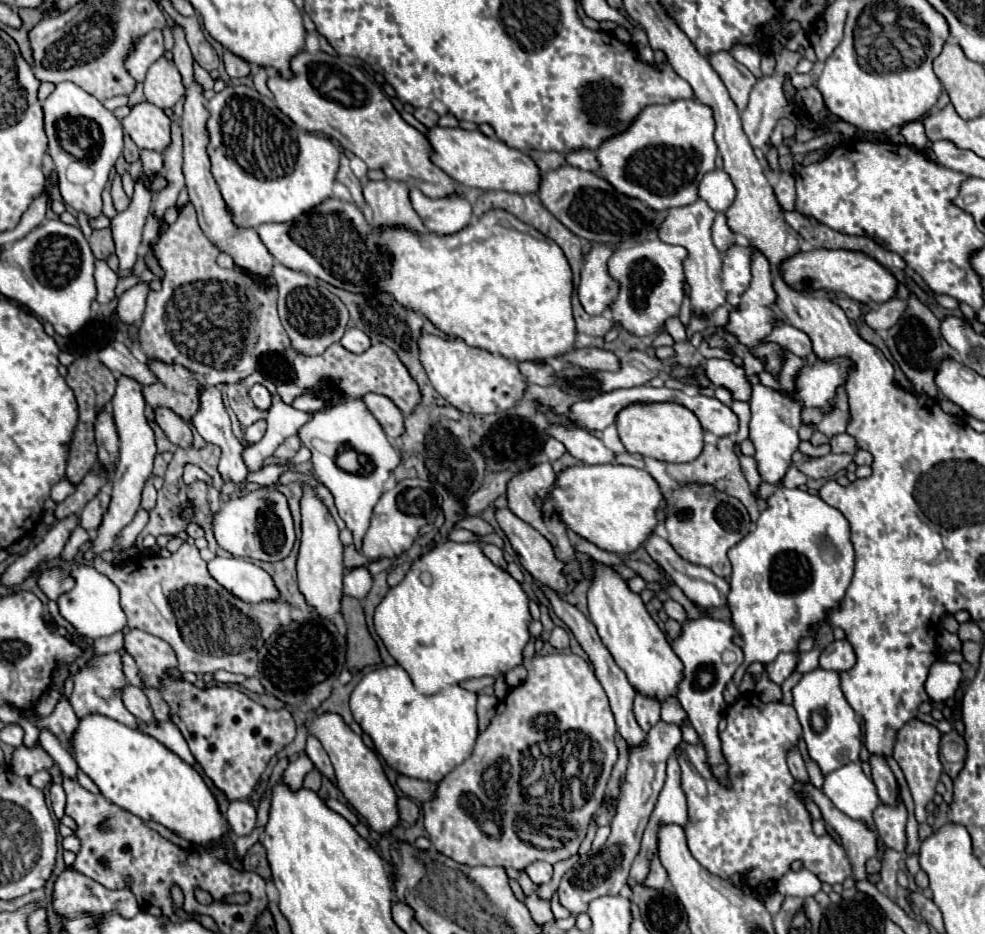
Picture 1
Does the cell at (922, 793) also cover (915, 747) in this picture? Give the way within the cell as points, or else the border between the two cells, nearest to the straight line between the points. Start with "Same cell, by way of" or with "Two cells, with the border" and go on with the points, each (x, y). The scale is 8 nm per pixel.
Same cell, by way of (924, 763)

